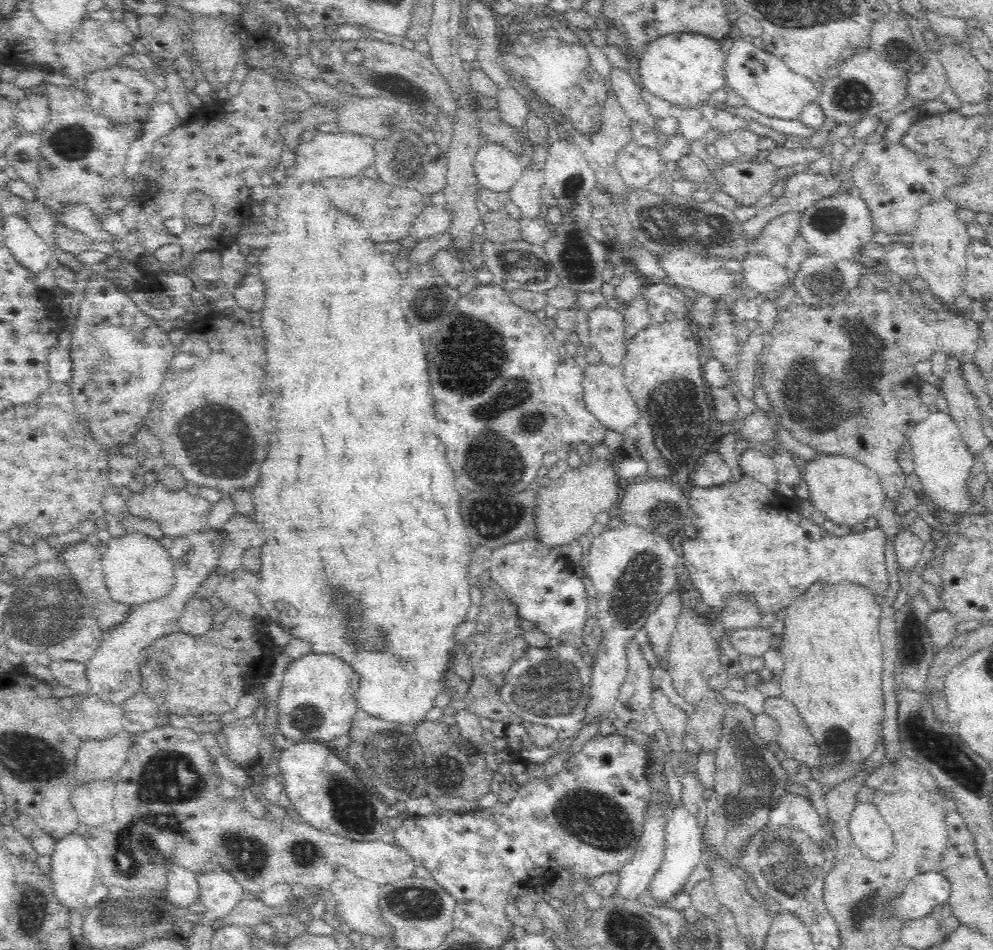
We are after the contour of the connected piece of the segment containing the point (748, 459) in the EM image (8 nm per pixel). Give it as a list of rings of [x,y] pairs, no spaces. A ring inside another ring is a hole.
[[[746,450],[738,457],[742,475],[750,476],[772,490],[777,490],[777,473],[770,456],[758,450]]]

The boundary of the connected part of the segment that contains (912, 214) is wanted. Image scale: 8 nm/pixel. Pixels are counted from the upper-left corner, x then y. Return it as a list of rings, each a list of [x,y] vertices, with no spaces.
[[[884,137],[875,142],[865,142],[864,145],[862,157],[849,170],[852,191],[866,201],[875,229],[884,230],[893,237],[897,234],[909,234],[912,228],[916,227],[915,222],[919,220],[919,210],[922,204],[928,204],[930,200],[940,200],[945,196],[949,186],[965,182],[964,176],[959,172],[959,167],[949,156],[928,156],[919,150],[908,148],[901,141],[892,142]]]

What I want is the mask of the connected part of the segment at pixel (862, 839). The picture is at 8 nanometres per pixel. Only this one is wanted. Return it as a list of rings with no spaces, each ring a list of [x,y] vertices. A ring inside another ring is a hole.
[[[857,801],[848,820],[855,846],[872,860],[884,860],[894,850],[893,832],[879,808],[871,802]]]

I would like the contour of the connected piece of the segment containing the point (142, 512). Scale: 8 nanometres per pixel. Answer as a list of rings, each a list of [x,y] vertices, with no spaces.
[[[157,480],[156,484],[150,482],[150,485],[144,488],[144,492],[133,493],[126,506],[126,513],[157,522],[165,536],[170,539],[180,537],[192,530],[202,531],[207,526],[206,520],[211,510],[211,504],[205,498],[194,496],[185,488],[172,491]]]

